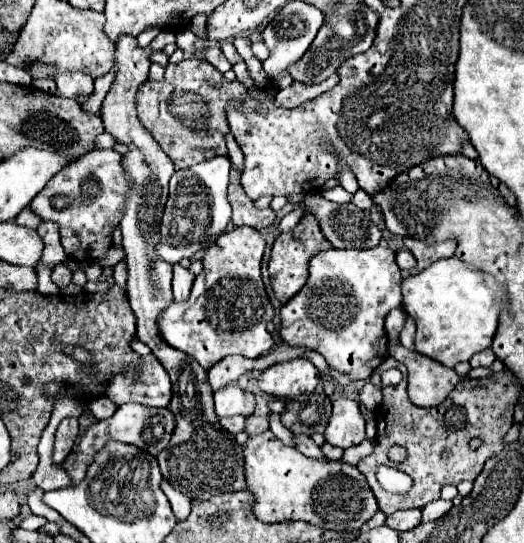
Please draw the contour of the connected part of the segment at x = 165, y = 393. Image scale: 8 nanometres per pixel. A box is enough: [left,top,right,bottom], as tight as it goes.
[107,354,171,408]

